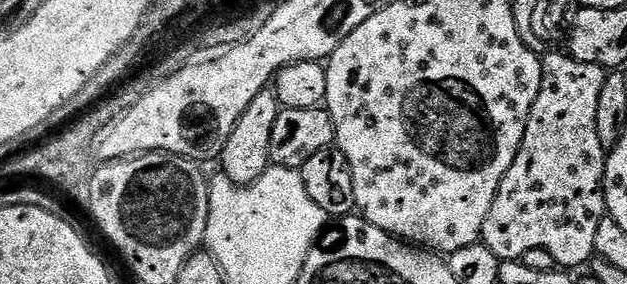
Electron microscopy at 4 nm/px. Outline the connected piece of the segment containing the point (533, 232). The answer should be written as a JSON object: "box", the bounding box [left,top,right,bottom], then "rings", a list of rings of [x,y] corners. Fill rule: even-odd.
{"box":[481,52,608,267],"rings":[[[566,52],[544,53],[541,61],[541,92],[537,92],[537,100],[533,100],[521,148],[501,180],[489,216],[485,216],[481,242],[500,262],[522,260],[525,252],[544,250],[560,267],[586,267],[595,254],[597,224],[601,224],[605,216],[602,188],[608,151],[603,149],[597,137],[597,99],[601,96],[601,84],[605,84],[608,71],[597,64],[581,64],[581,60]]]}

